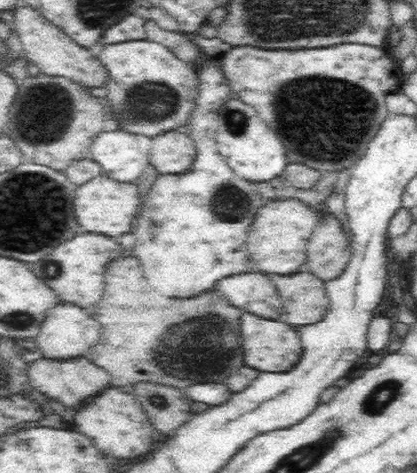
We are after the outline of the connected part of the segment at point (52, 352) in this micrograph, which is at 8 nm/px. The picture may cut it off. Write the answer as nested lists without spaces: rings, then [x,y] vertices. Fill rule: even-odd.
[[[60,302],[39,325],[39,332],[30,339],[29,346],[42,354],[44,360],[68,363],[70,360],[84,359],[86,352],[98,344],[98,338],[100,326],[96,320],[92,320],[82,308]]]

